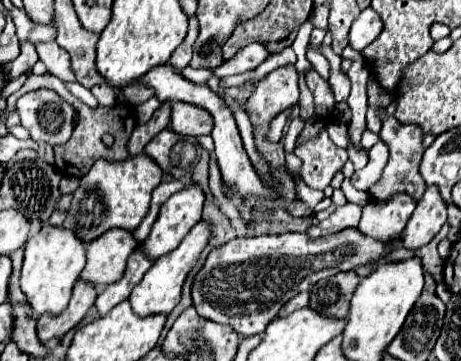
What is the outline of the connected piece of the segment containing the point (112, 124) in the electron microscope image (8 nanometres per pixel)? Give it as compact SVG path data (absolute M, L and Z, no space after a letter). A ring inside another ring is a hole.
M30 74L30 78L26 80L26 84L20 88L22 94L24 92L30 92L30 90L38 90L38 88L50 88L50 90L56 90L62 100L66 100L68 104L74 106L76 110L76 126L74 126L74 132L72 132L72 138L64 144L64 146L56 146L54 152L56 152L56 168L62 172L62 174L68 174L68 176L76 176L76 178L82 178L90 166L98 160L98 158L106 158L106 160L126 160L128 158L128 138L130 138L130 132L134 130L136 126L136 112L132 106L128 104L116 104L114 108L106 108L106 106L98 106L98 108L90 108L86 104L80 104L76 98L70 96L70 92L66 92L64 84L52 76L52 74L44 74L44 76L34 76ZM110 132L114 136L114 144L112 146L106 146L102 142L102 136Z

